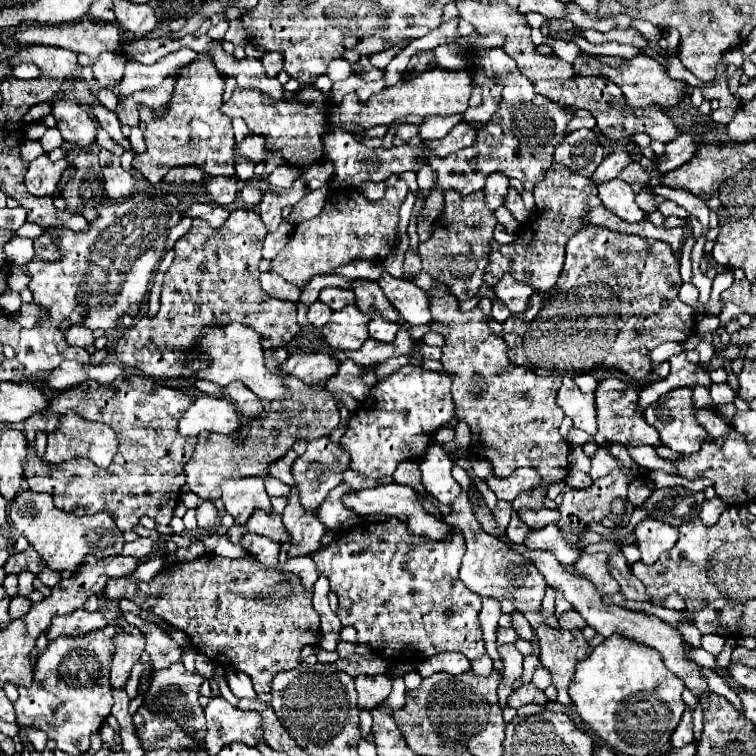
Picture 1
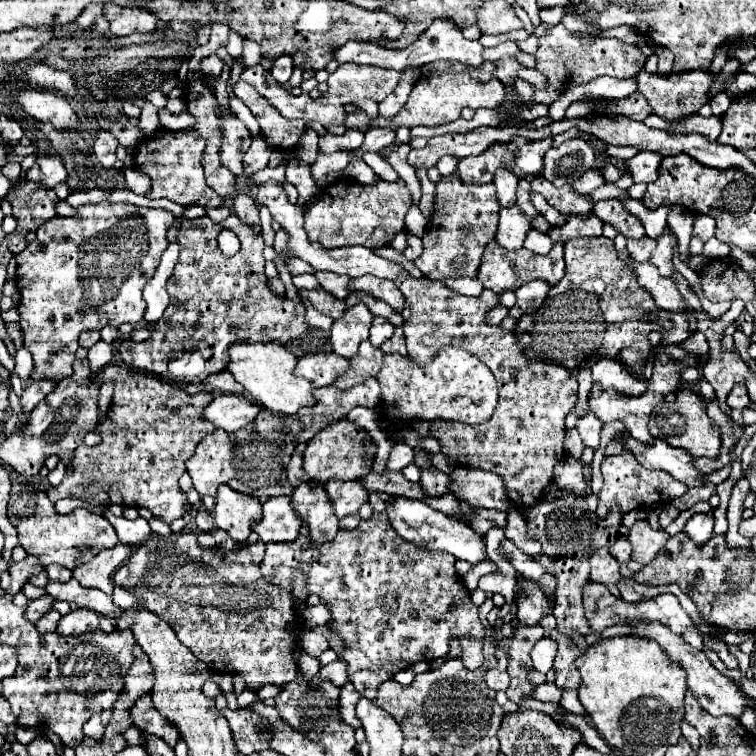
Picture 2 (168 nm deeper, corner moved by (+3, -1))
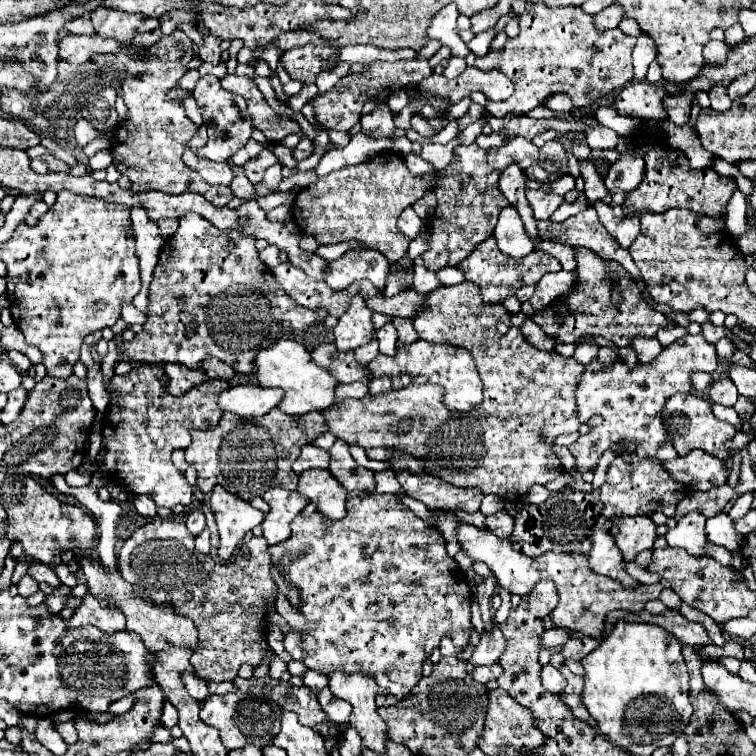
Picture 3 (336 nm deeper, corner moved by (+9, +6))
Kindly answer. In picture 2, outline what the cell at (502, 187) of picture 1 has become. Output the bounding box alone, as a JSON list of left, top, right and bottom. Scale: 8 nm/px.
[494,169,518,207]

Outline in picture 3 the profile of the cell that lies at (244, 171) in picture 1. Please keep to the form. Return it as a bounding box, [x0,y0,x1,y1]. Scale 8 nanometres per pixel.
[192,74,252,162]

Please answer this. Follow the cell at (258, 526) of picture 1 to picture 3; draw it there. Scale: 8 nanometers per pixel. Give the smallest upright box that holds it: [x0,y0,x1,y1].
[262,486,308,544]

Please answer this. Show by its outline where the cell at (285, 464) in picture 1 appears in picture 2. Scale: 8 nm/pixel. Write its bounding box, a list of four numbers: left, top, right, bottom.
[286,453,310,487]

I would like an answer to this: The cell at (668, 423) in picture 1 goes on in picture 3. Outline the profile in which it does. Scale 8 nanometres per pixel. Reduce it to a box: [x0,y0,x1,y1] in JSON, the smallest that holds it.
[662,394,736,460]

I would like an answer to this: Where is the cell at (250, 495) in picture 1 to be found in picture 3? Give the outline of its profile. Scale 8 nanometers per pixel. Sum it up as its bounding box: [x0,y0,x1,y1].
[210,486,264,560]

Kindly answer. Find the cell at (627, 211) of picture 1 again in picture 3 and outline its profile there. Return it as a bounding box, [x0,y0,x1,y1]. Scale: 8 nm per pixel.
[594,200,640,248]

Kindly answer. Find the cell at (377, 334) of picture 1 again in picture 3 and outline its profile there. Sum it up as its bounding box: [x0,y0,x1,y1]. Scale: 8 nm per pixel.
[376,322,396,356]

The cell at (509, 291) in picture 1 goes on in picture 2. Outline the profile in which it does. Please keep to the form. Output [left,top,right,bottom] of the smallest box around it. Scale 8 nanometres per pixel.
[516,281,550,313]

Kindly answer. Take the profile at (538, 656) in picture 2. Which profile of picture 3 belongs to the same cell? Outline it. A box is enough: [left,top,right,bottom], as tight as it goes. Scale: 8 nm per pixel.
[542,628,570,650]

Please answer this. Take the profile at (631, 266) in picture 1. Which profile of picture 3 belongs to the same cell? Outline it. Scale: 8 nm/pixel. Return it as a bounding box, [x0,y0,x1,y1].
[532,248,676,348]

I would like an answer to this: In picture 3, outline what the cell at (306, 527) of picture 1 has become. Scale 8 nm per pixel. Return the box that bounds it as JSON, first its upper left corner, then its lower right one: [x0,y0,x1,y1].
[298,468,346,520]

